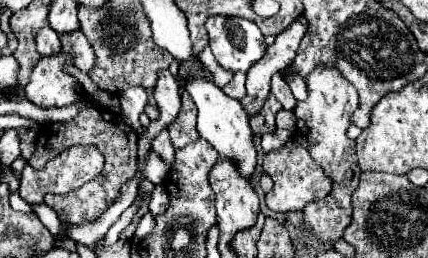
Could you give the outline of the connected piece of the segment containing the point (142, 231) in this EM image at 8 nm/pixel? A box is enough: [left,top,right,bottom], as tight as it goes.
[134,212,154,240]

